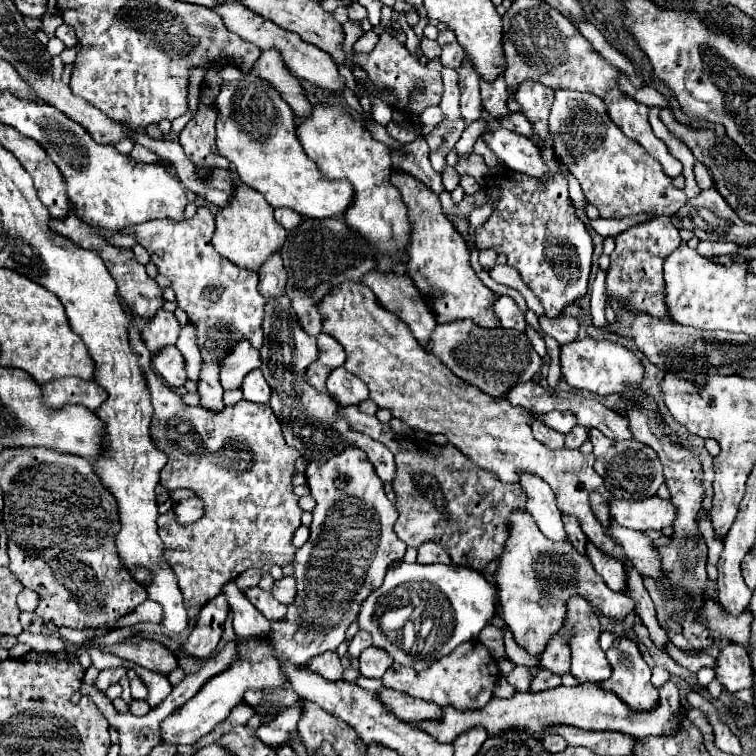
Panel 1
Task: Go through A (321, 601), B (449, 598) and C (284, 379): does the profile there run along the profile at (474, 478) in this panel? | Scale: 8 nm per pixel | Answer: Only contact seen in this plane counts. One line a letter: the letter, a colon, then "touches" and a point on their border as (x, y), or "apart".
A: touches (394, 524)
B: touches (467, 566)
C: touches (372, 439)

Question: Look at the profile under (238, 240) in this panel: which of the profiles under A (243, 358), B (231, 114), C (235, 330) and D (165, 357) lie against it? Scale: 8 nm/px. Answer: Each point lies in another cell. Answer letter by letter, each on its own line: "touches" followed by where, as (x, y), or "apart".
A: apart
B: touches (256, 191)
C: touches (223, 255)
D: apart

